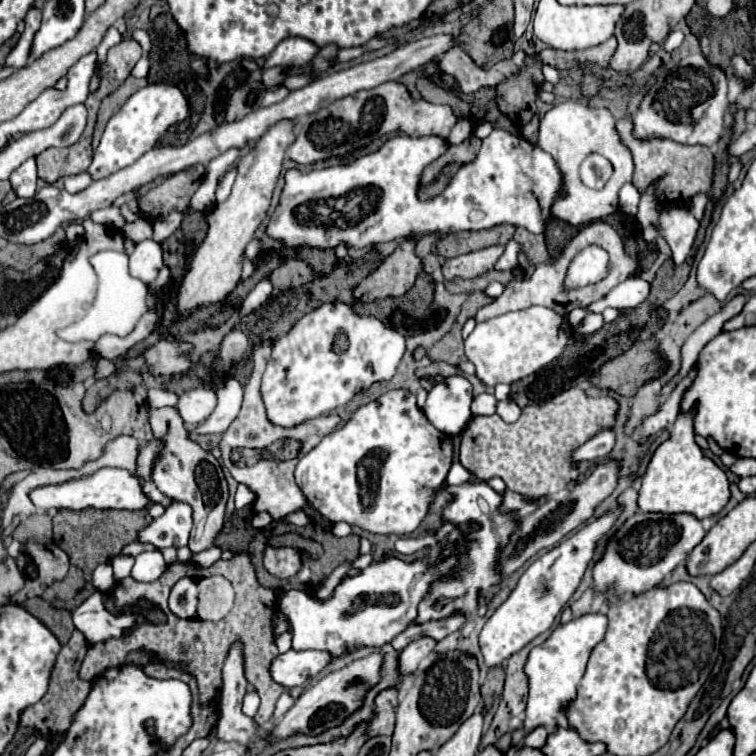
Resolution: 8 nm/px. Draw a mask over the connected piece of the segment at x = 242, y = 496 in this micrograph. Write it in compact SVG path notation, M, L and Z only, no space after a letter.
M238 486L238 492L236 492L236 510L244 508L244 506L252 506L256 500L256 494L248 488L248 486Z

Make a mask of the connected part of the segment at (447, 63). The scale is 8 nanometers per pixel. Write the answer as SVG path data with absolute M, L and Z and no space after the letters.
M454 42L452 48L438 60L438 68L460 82L460 90L464 94L472 94L482 86L498 86L504 80L516 76L524 68L524 52L514 52L510 60L498 62L490 70L478 68L472 58Z

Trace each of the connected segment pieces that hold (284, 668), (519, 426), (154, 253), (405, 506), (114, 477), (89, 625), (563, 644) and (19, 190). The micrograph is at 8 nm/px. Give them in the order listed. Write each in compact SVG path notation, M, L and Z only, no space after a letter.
M288 650L284 654L278 654L272 660L270 676L274 682L282 684L284 688L304 686L306 678L310 680L328 664L330 664L330 656L326 656L326 652L314 652L314 650L294 652L294 650Z
M576 386L546 404L526 406L514 424L504 422L498 414L474 416L462 434L460 462L484 482L498 476L506 482L508 490L526 496L554 494L578 476L570 452L600 428L612 428L616 408L614 398L588 398Z
M142 240L136 244L130 256L130 274L140 278L146 284L152 284L164 266L162 262L162 246L154 240Z
M398 388L360 406L350 420L304 454L296 466L296 484L306 500L330 522L348 522L374 534L412 534L426 518L436 492L446 484L454 458L452 436L438 432L416 404L416 394Z
M102 468L96 474L84 478L84 480L74 480L74 482L66 482L60 486L44 486L44 488L36 488L30 498L36 504L38 512L46 512L48 508L60 510L60 508L70 508L70 510L82 510L82 508L100 508L100 510L108 510L108 508L116 508L116 510L142 510L146 508L150 502L150 498L144 494L142 488L142 478L136 476L130 470L124 468Z
M94 592L84 604L80 604L74 612L74 626L86 636L90 644L106 642L110 638L126 638L132 630L148 620L136 612L120 612L110 614L102 604L102 594Z
M586 614L586 616L570 620L568 624L560 624L544 644L536 646L530 652L528 662L526 662L530 696L528 696L524 724L520 730L514 732L514 738L512 738L514 746L522 746L520 742L526 736L526 732L534 730L536 726L546 726L546 728L559 726L571 729L562 712L562 706L566 706L574 698L576 684L579 684L580 678L586 672L590 652L604 638L604 634L606 634L606 616L604 614Z
M36 156L28 158L22 166L18 166L12 176L12 188L20 198L32 198L36 192Z

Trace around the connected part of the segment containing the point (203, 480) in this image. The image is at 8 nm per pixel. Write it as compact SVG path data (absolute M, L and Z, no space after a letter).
M150 408L148 418L150 418L154 438L158 442L162 442L162 450L152 466L152 474L150 474L152 482L168 498L184 502L184 504L192 506L192 510L194 510L194 528L192 528L190 544L177 551L178 561L188 562L192 554L212 548L214 538L224 527L224 512L226 512L226 502L228 502L228 482L224 478L220 462L208 450L204 450L202 446L198 446L194 440L188 438L188 434L184 432L184 422L178 416L176 408L160 408L160 410Z

